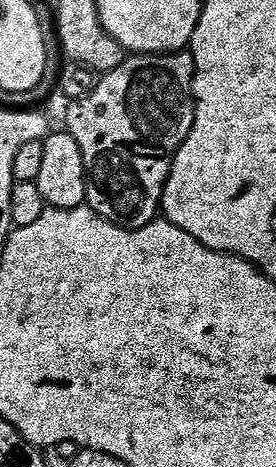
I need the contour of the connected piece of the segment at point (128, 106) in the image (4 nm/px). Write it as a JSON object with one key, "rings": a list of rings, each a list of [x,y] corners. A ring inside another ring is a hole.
{"rings":[[[190,51],[165,52],[161,56],[131,54],[121,66],[100,75],[97,90],[66,106],[65,131],[81,146],[87,175],[86,207],[122,228],[149,226],[161,212],[163,191],[177,150],[189,138],[195,121],[195,59]]]}

